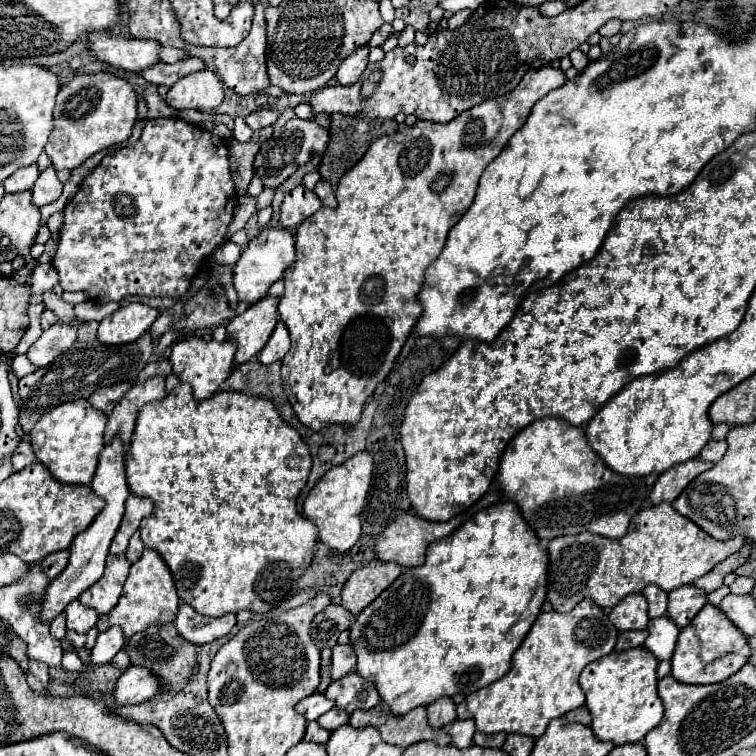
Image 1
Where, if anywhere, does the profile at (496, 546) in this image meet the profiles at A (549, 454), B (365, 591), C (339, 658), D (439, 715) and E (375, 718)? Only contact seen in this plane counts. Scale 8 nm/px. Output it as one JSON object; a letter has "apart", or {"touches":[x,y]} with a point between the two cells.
{"A":{"touches":[526,521]},"B":{"touches":[378,594]},"C":{"touches":[355,654]},"D":{"touches":[438,698]},"E":{"touches":[403,713]}}

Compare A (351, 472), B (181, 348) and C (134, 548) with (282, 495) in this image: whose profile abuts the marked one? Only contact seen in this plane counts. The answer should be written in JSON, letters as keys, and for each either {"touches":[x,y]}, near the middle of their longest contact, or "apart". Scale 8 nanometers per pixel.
{"A":{"touches":[312,523]},"B":{"touches":[192,392]},"C":{"touches":[141,539]}}

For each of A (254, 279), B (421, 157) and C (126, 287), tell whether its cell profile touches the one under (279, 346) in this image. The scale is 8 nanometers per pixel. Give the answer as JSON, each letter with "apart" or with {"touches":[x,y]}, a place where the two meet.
{"A":"apart","B":{"touches":[289,336]},"C":"apart"}

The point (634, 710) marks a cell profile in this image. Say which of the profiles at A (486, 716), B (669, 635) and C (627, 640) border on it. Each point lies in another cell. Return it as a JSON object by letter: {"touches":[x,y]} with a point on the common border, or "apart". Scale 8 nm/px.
{"A":{"touches":[583,669]},"B":{"touches":[652,653]},"C":{"touches":[628,648]}}

